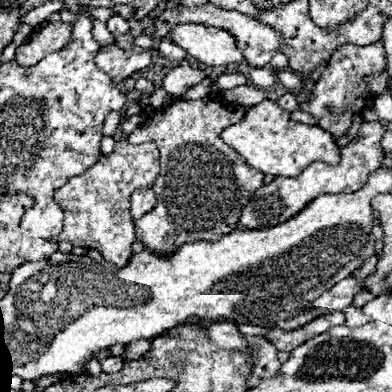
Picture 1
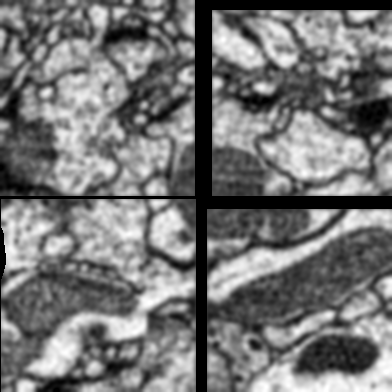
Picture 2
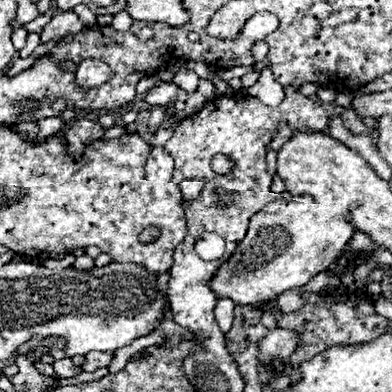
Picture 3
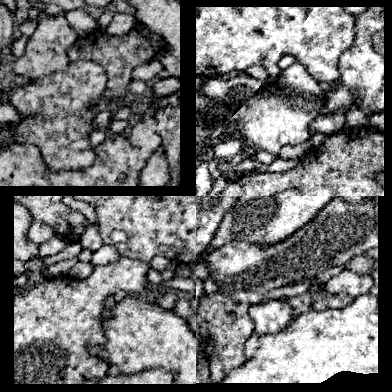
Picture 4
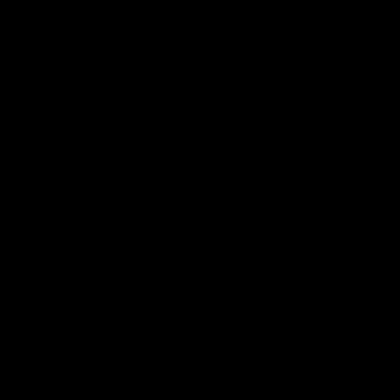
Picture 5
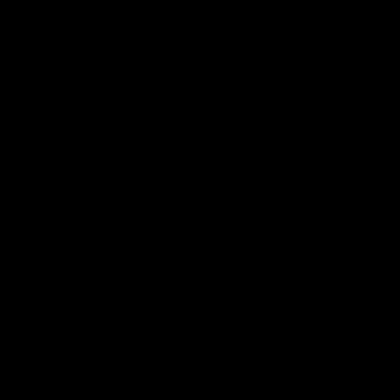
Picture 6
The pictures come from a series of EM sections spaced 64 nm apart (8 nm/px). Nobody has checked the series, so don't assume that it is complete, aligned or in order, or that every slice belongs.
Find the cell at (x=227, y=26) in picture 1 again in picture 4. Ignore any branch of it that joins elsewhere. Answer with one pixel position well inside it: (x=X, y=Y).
(x=92, y=241)

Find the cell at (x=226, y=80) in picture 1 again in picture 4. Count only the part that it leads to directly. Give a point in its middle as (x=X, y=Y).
(x=82, y=271)

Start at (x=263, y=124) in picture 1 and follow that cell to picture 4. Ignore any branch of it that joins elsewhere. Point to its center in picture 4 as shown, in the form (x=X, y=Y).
(x=141, y=337)

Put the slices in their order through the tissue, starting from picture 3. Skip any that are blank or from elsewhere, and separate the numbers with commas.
3, 4, 2, 1

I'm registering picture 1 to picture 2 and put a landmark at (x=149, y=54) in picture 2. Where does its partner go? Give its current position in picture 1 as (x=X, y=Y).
(x=136, y=60)

